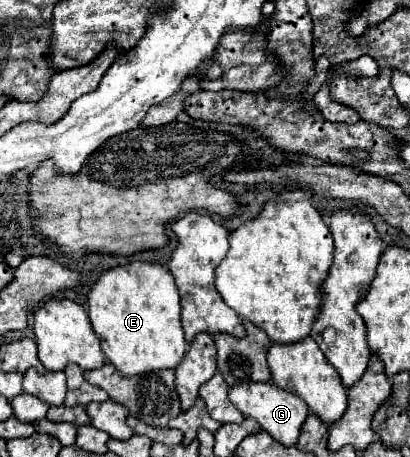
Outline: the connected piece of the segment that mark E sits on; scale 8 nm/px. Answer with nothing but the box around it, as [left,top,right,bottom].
[87,261,185,375]

